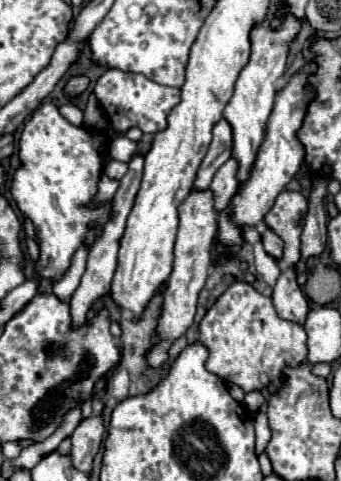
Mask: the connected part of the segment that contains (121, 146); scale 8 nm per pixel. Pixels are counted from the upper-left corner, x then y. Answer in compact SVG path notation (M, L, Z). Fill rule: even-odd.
M117 136L109 146L109 151L113 155L115 161L123 161L123 163L129 163L131 157L137 153L137 143L131 141L125 136Z

